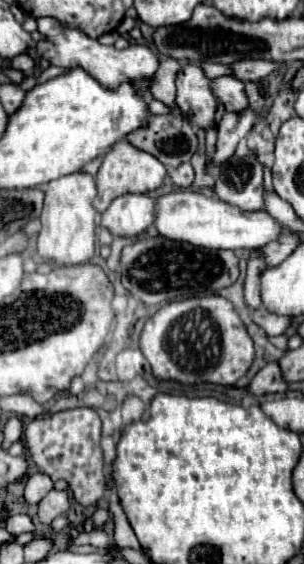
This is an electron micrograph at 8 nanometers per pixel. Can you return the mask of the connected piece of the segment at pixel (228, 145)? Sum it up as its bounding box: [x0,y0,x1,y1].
[207,82,263,170]

